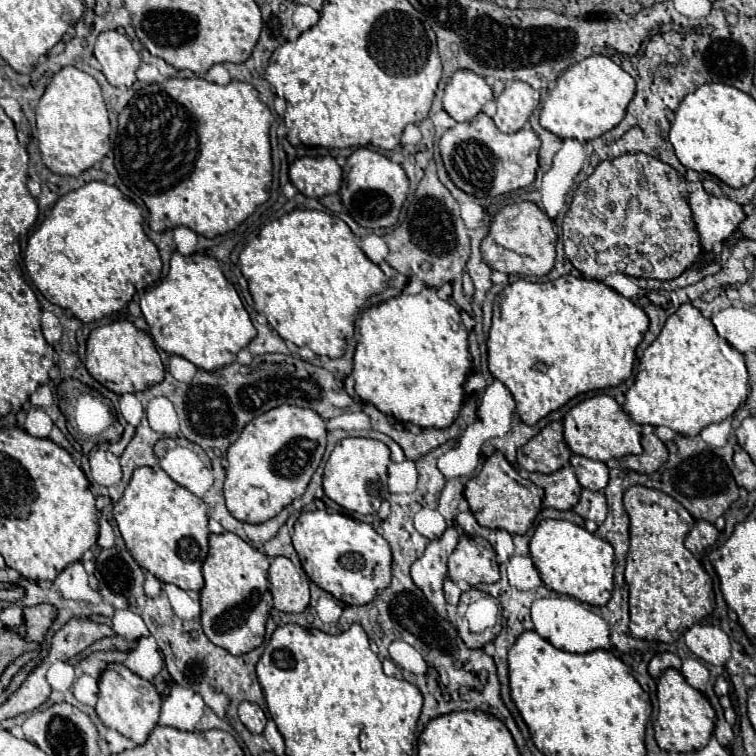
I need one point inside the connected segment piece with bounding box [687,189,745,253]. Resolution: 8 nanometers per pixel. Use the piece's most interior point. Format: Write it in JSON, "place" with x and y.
{"place":[716,218]}

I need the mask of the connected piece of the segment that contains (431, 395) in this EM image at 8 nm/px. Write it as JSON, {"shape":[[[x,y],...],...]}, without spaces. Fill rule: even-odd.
{"shape":[[[425,287],[419,295],[399,295],[383,301],[363,311],[359,319],[359,341],[351,373],[355,379],[355,393],[361,401],[375,405],[383,415],[417,427],[449,427],[463,405],[463,383],[469,367],[471,355],[467,347],[467,329],[461,323],[459,309],[449,301],[441,301],[429,287]]]}

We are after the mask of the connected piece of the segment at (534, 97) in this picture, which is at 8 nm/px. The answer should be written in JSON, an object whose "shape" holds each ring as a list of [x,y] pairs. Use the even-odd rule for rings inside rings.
{"shape":[[[505,81],[505,87],[497,95],[495,95],[495,91],[493,92],[495,103],[497,103],[497,113],[493,115],[493,121],[501,133],[517,133],[539,105],[539,93],[523,81]]]}

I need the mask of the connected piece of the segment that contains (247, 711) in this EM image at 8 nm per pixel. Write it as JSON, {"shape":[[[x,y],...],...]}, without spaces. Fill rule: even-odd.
{"shape":[[[243,701],[239,705],[239,719],[251,733],[263,733],[267,723],[263,709],[257,703],[249,703],[249,701]]]}

